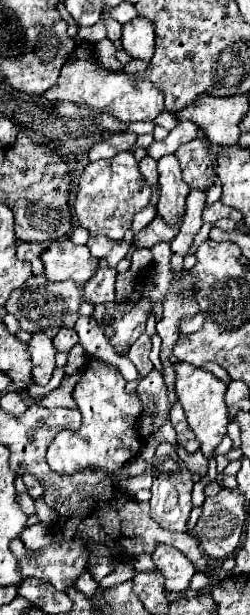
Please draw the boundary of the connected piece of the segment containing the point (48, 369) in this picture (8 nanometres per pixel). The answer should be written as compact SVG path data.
M34 333L28 341L28 353L32 357L32 383L46 385L54 371L56 349L46 333Z

